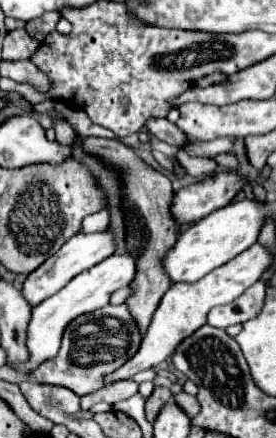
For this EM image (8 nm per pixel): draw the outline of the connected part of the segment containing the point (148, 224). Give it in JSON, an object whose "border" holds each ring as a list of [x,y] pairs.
{"border":[[[84,138],[84,150],[98,154],[106,164],[122,172],[122,184],[124,184],[124,200],[122,210],[126,218],[126,246],[128,254],[136,258],[138,272],[132,286],[132,296],[126,300],[132,316],[136,318],[138,326],[142,328],[142,334],[146,334],[146,328],[152,320],[152,314],[156,306],[160,304],[160,298],[170,288],[170,276],[164,272],[164,258],[166,252],[176,244],[176,222],[170,212],[170,204],[174,198],[172,182],[156,172],[152,166],[148,166],[144,160],[138,158],[138,154],[124,146],[118,140],[106,140],[106,138]]]}

